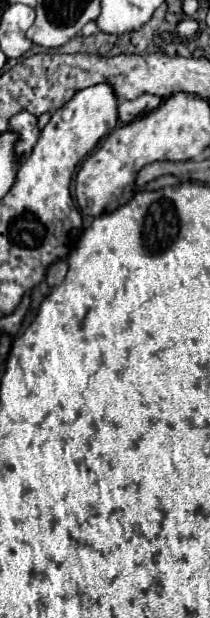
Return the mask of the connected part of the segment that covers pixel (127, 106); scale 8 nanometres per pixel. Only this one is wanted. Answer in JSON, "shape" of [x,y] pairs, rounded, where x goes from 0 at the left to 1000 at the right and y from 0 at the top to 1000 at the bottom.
{"shape":[[[676,154],[676,157],[638,160],[638,163],[571,163],[562,183],[571,183],[571,193],[590,199],[619,199],[619,196],[638,196],[638,193],[733,180],[752,170],[762,170],[762,157],[743,157],[743,154]]]}

